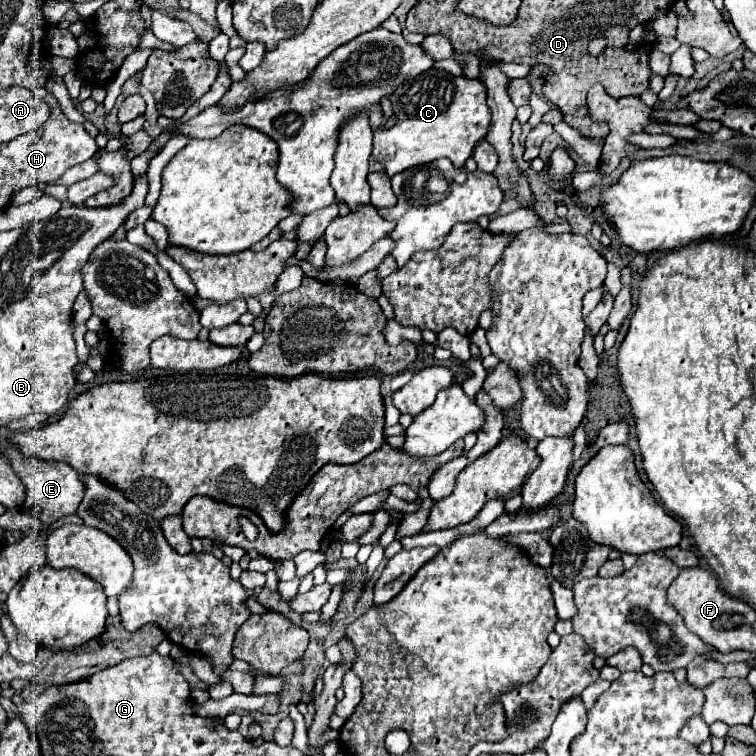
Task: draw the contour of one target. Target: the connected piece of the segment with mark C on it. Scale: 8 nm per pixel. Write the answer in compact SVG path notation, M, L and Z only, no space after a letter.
M429 69L421 75L405 81L403 85L399 85L391 93L393 115L397 119L395 125L393 127L377 127L373 131L373 157L375 157L375 161L379 161L385 167L389 177L393 177L393 175L397 175L409 167L431 163L431 161L441 159L441 157L451 159L451 163L461 169L465 165L465 161L471 157L473 145L481 137L487 135L491 111L489 111L485 99L487 99L487 89L481 81L467 79L465 75L455 77L455 75L441 71L441 69Z

